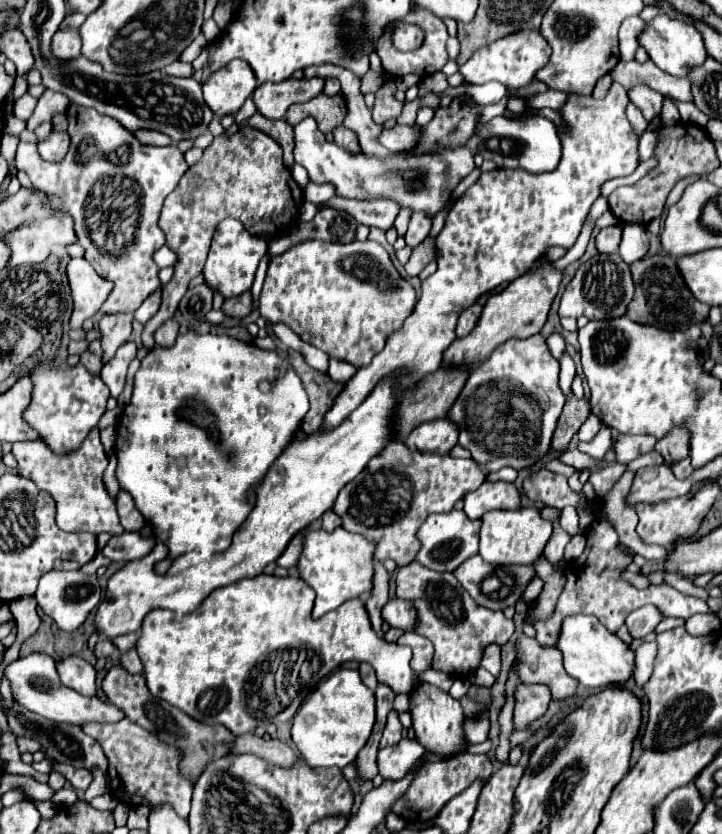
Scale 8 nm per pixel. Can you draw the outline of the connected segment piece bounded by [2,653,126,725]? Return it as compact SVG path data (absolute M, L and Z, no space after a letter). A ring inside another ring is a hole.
M32 653L26 657L18 657L16 661L12 661L4 667L2 677L6 677L10 681L10 691L18 705L22 705L24 709L28 709L36 715L42 715L44 719L50 719L50 721L82 725L82 723L90 723L90 721L116 723L126 717L118 707L114 707L108 701L100 701L98 697L84 697L84 695L78 695L76 691L64 687L56 673L56 661L50 655Z

